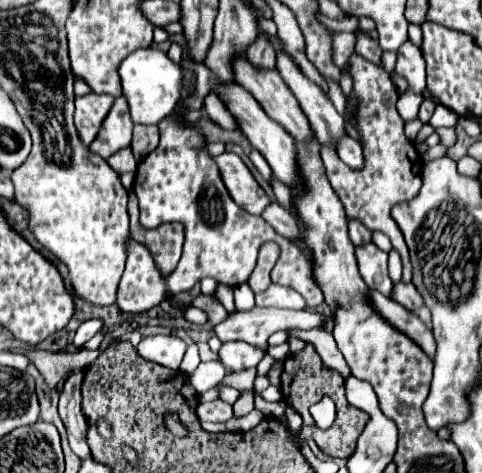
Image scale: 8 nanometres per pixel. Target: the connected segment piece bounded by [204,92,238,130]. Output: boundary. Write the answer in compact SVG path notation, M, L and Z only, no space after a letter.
M208 92L208 96L204 98L204 106L208 116L224 130L238 130L238 122L232 116L232 112L228 110L228 106L224 104L224 100L216 94L216 92Z

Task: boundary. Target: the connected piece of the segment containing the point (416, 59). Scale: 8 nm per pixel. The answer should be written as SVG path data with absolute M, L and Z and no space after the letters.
M406 40L398 48L398 60L396 60L394 74L402 76L408 82L408 92L414 92L414 94L424 92L424 88L426 88L426 72L424 72L422 52L410 40Z

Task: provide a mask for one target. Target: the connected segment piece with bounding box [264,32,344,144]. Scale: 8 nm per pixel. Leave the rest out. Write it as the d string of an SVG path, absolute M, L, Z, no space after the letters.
M264 32L264 36L266 36L266 40L268 40L268 42L274 46L274 50L276 50L276 70L278 70L278 74L282 76L282 80L288 84L288 88L292 90L292 94L294 94L296 100L300 102L300 108L302 108L304 114L308 116L308 120L310 120L310 124L312 124L312 128L314 128L314 132L316 132L318 142L320 142L320 144L324 144L324 142L336 144L338 138L344 134L344 118L336 112L336 108L334 108L332 100L328 98L328 94L326 94L318 84L314 84L312 80L308 80L308 78L304 76L304 72L298 68L298 64L292 60L292 56L288 56L288 52L284 50L282 40L280 40L278 36L270 36L270 34L266 34L266 32Z

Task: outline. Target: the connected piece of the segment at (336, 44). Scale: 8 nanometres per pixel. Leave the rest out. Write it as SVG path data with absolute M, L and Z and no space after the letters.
M336 32L336 36L332 36L332 62L336 64L336 66L344 66L346 64L346 60L348 60L348 56L354 52L354 40L352 40L352 34L348 34L348 36L344 36L344 34L340 34L340 32Z

